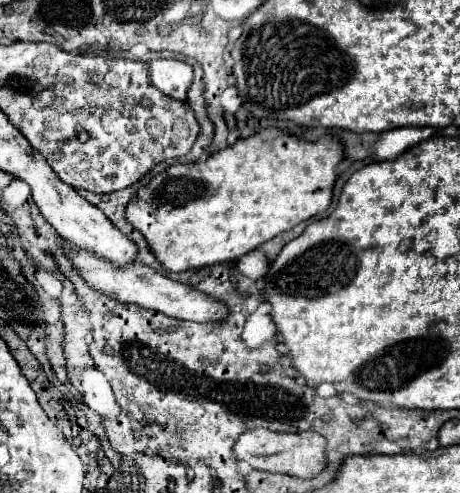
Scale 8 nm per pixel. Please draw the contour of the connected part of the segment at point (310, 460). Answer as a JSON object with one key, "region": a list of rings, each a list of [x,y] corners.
{"region":[[[250,429],[240,435],[232,451],[236,459],[248,461],[254,469],[286,473],[286,475],[296,475],[296,477],[314,477],[326,467],[324,445],[326,445],[326,439],[314,431],[278,433],[272,429]]]}

